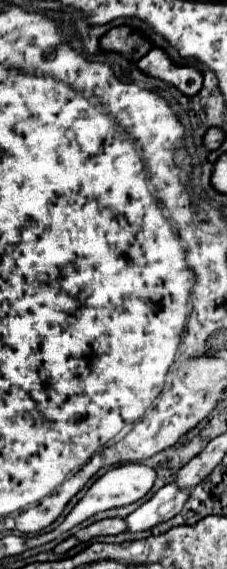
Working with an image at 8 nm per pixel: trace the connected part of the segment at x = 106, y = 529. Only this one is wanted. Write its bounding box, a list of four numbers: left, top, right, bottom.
[76,519,126,541]

